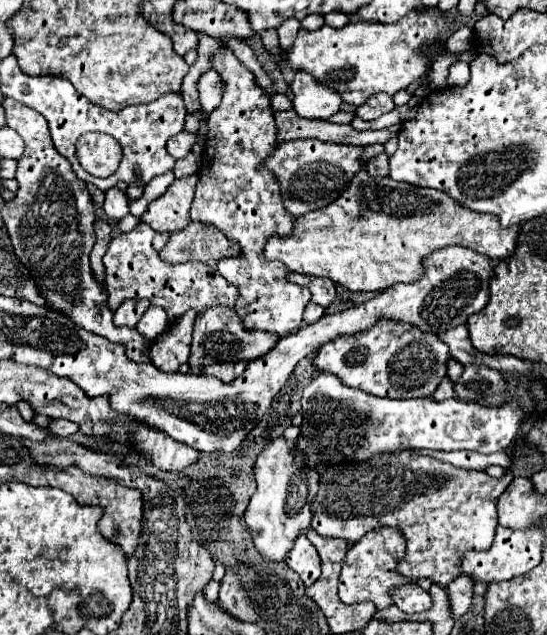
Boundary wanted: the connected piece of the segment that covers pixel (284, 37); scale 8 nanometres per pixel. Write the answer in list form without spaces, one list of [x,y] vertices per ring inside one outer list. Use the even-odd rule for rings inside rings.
[[[287,19],[285,23],[281,23],[281,25],[277,27],[277,31],[279,31],[279,43],[281,43],[281,47],[283,47],[283,49],[293,45],[295,35],[297,35],[297,31],[299,31],[299,27],[301,27],[301,23],[299,23],[297,19]]]

